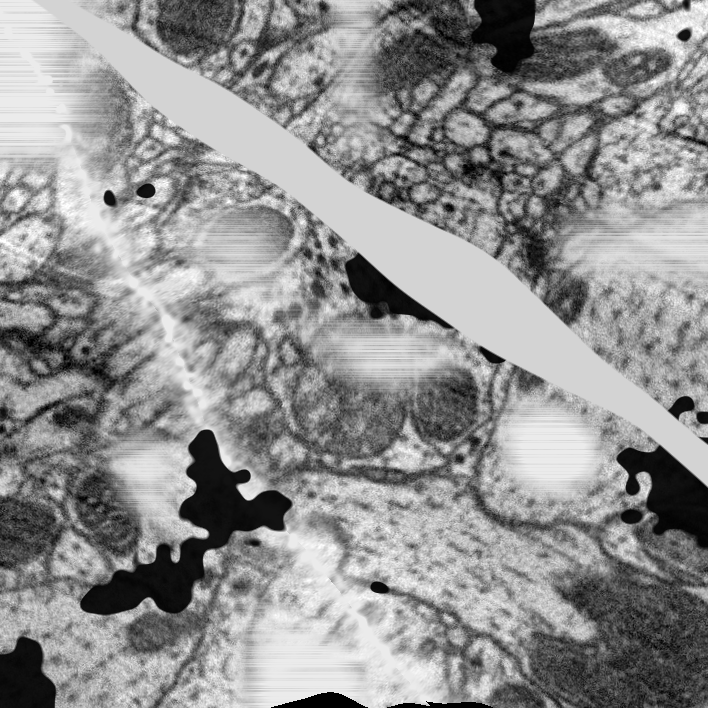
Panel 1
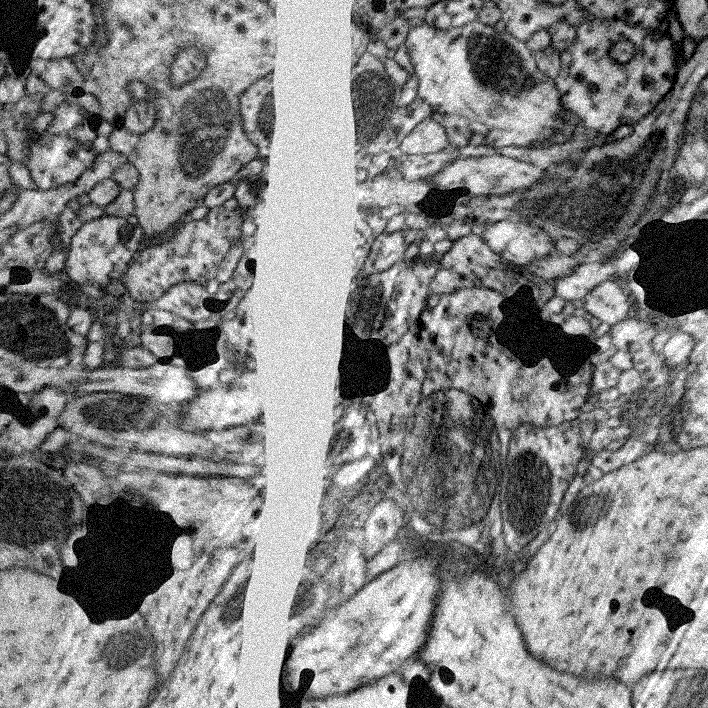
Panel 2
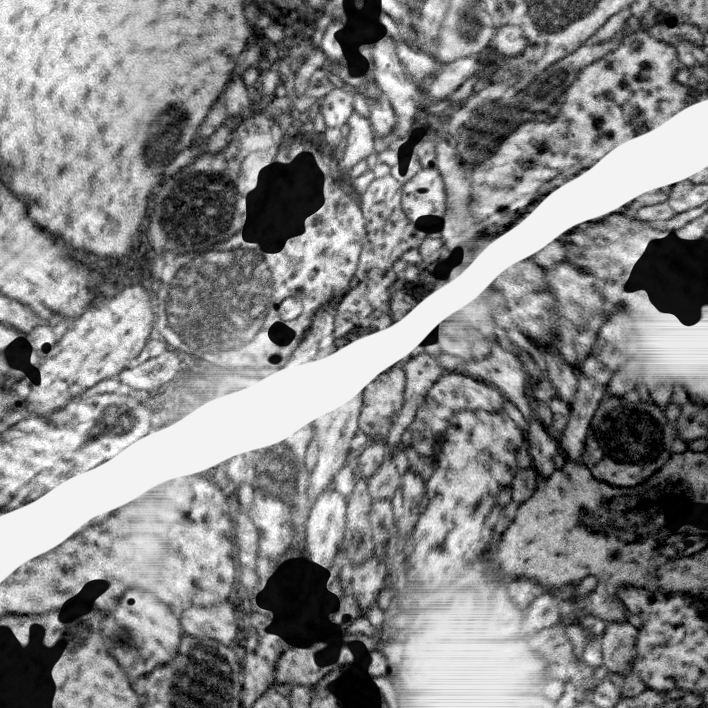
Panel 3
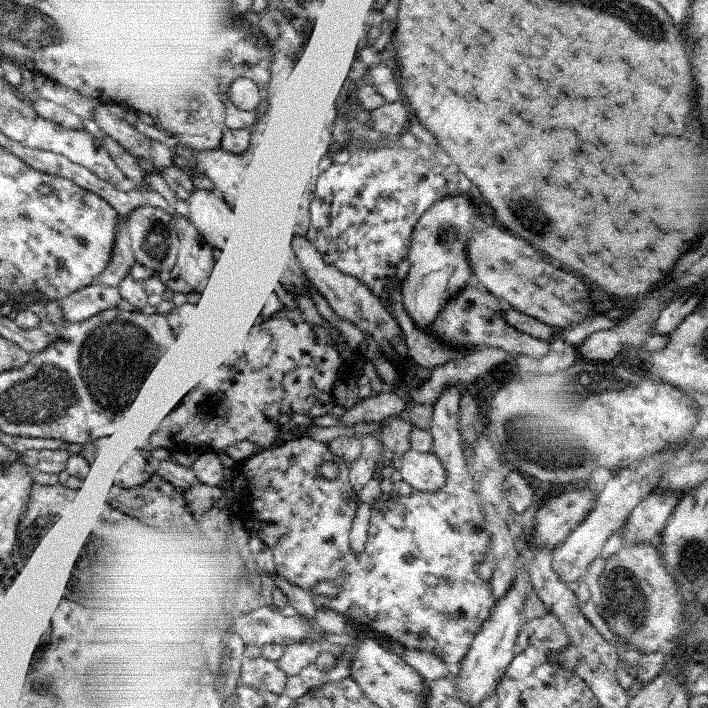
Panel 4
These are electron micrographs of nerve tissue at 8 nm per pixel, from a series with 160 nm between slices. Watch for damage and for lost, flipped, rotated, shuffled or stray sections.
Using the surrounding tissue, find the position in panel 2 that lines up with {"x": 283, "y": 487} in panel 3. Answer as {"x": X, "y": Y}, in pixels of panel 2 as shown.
{"x": 250, "y": 441}

